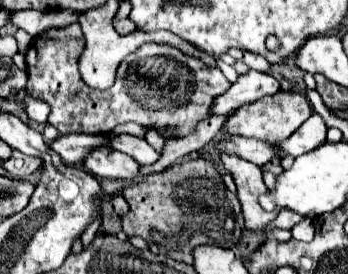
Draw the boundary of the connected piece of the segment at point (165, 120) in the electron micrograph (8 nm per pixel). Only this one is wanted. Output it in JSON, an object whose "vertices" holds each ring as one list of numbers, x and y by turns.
{"vertices":[[72,23,64,29,50,29,42,35,32,39,28,53,26,53,26,63,28,63,28,71,30,71,28,83,36,83,36,87,40,89,40,97,44,101,48,101,48,105,52,107,48,123,54,125,60,133,76,131,76,133,96,135,96,133,106,133,106,131,114,129,116,125,134,121,134,123,150,127,150,129,166,129,166,127,174,125,174,127,178,127,176,129,178,137,184,137,196,127,196,123,200,119,204,119,208,115,208,107,210,107,212,99,216,95,226,93,226,89,230,87,228,79,222,75,222,71,218,67,206,67,196,61,190,63,190,67,192,67,190,75,184,73,186,67,182,67,182,63,180,63,180,67,176,67,178,73,172,73,170,71,170,47,146,43,136,53,132,53,126,61,122,61,120,71,118,71,118,81,108,91,92,89,82,81,80,71,78,71,78,55,82,55,82,39,84,39,80,25]]}

